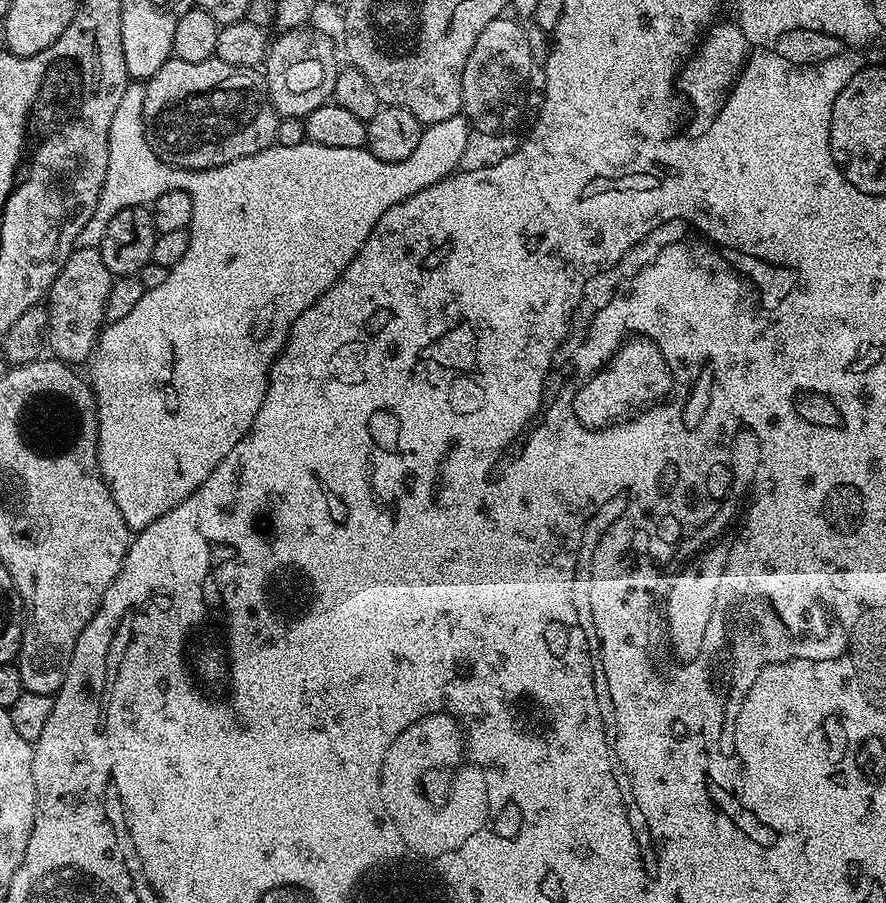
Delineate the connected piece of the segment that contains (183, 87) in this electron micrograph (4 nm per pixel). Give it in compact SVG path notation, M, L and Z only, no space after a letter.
M169 58L144 84L146 98L144 99L144 135L148 137L148 145L154 150L154 154L162 162L173 164L175 168L188 168L194 170L206 170L207 168L217 168L226 162L234 162L238 158L246 158L250 154L258 154L262 150L273 147L276 138L276 121L278 119L272 99L268 97L268 85L265 77L257 69L243 68L242 66L230 66L226 62L217 60L203 60L202 62L182 62L175 58Z

